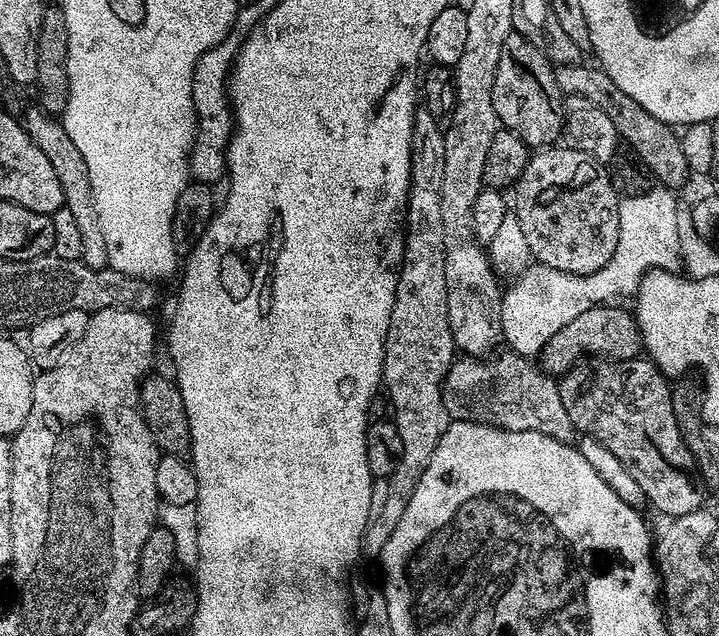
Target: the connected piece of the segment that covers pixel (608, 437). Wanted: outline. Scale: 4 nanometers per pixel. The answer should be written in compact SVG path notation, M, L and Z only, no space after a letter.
M647 358L614 360L597 365L585 376L583 367L577 366L559 381L562 403L570 422L580 436L602 442L602 446L606 446L606 450L630 470L630 478L642 486L642 494L649 505L652 503L668 518L680 516L686 511L686 451L671 406L669 381Z

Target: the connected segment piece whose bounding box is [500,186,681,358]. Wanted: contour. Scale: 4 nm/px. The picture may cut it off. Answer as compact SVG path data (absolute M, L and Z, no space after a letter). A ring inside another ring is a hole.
M657 186L644 195L623 197L619 206L619 240L611 262L592 275L571 275L569 272L554 270L545 264L529 263L515 279L515 286L503 293L500 310L501 337L515 355L532 358L539 355L546 342L569 325L579 314L611 303L614 298L633 297L640 286L641 278L653 268L663 267L664 260L681 257L680 233L678 229L679 201L676 202L669 189Z

